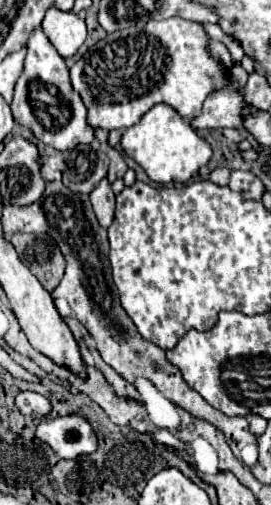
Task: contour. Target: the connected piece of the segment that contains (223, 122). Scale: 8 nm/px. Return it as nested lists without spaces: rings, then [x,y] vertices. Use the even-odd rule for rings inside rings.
[[[233,66],[227,74],[227,86],[211,92],[203,102],[201,114],[191,118],[189,124],[193,128],[241,128],[245,82],[247,72],[241,66]]]

